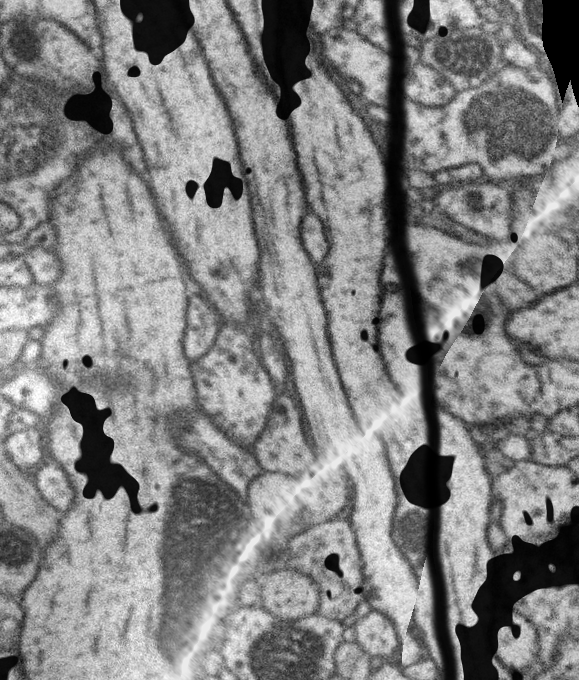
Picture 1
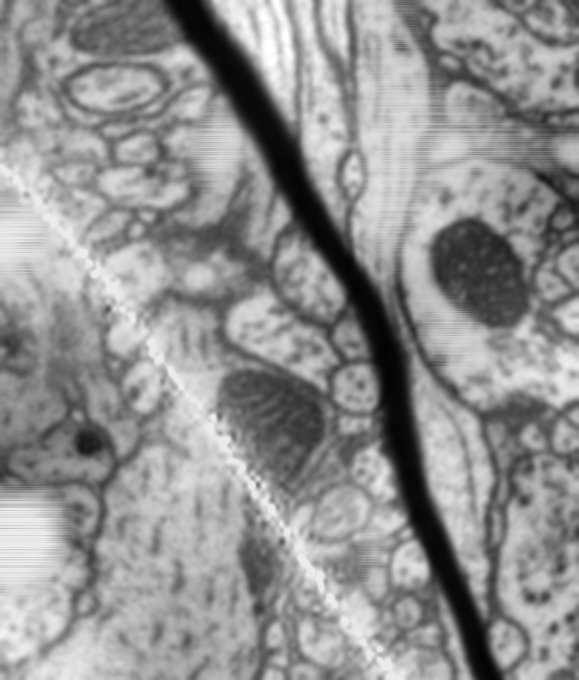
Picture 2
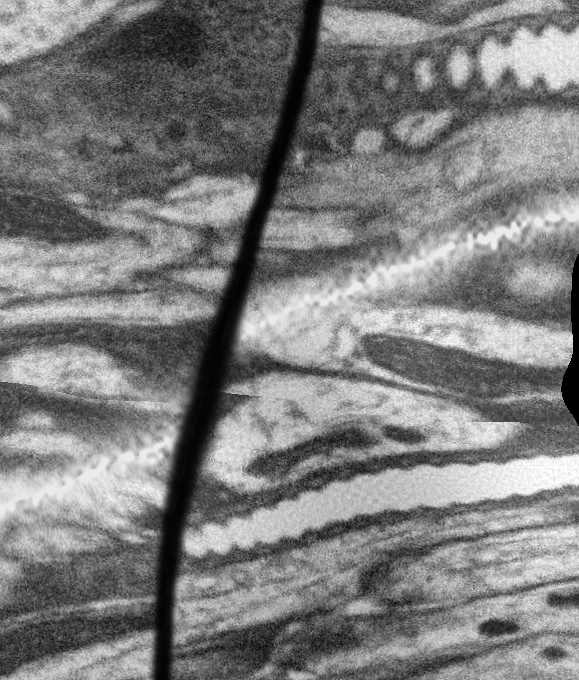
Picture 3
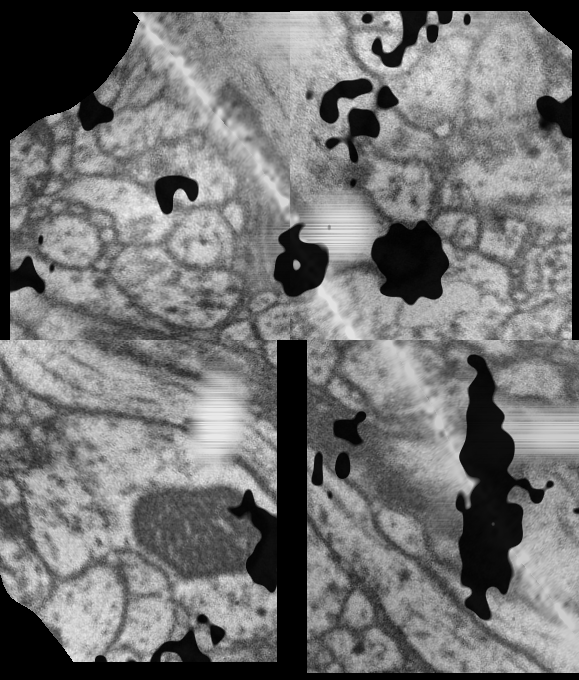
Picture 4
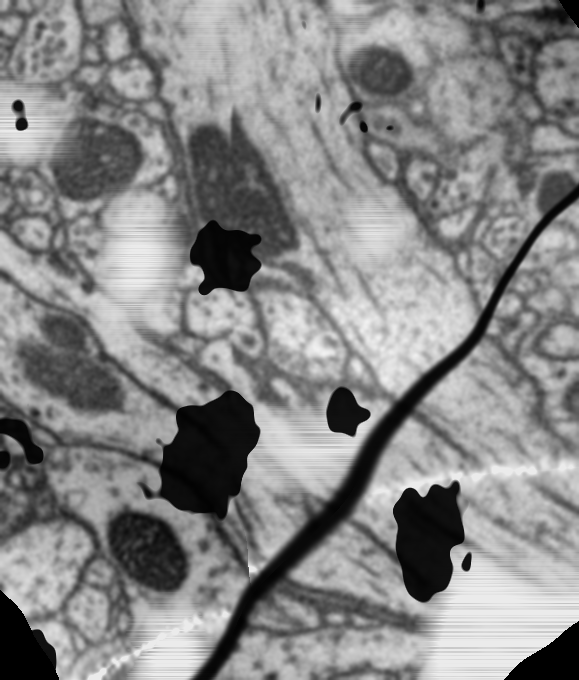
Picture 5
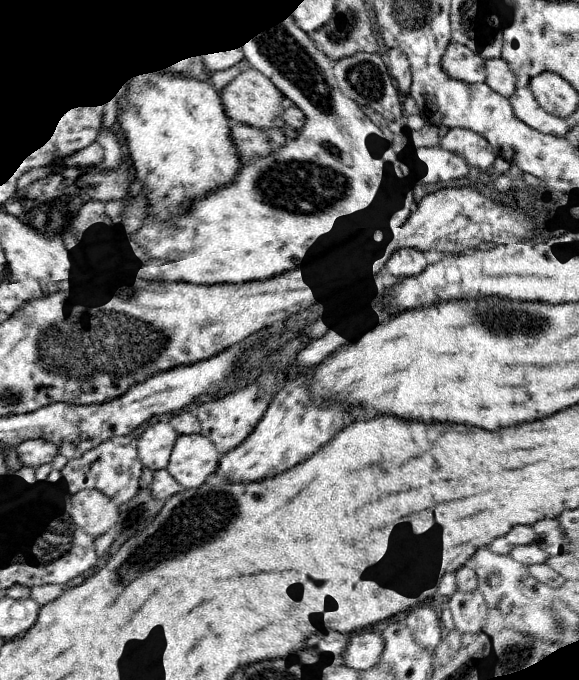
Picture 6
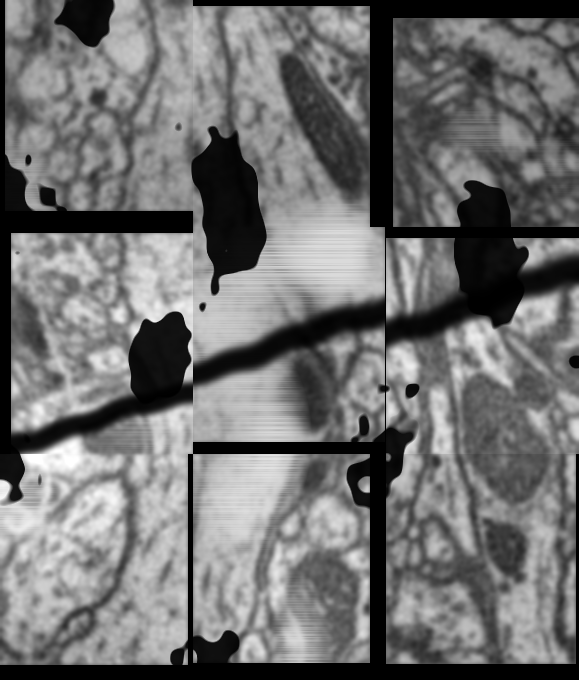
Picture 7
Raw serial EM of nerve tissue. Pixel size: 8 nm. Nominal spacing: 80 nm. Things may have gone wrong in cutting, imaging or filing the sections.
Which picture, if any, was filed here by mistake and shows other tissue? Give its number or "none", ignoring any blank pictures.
3

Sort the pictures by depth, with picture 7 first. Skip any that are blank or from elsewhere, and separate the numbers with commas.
7, 6, 5, 1, 2, 4

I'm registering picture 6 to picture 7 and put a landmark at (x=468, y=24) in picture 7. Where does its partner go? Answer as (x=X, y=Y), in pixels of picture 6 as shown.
(x=552, y=149)

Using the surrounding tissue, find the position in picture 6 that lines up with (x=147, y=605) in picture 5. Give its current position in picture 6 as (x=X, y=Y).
(x=321, y=142)

